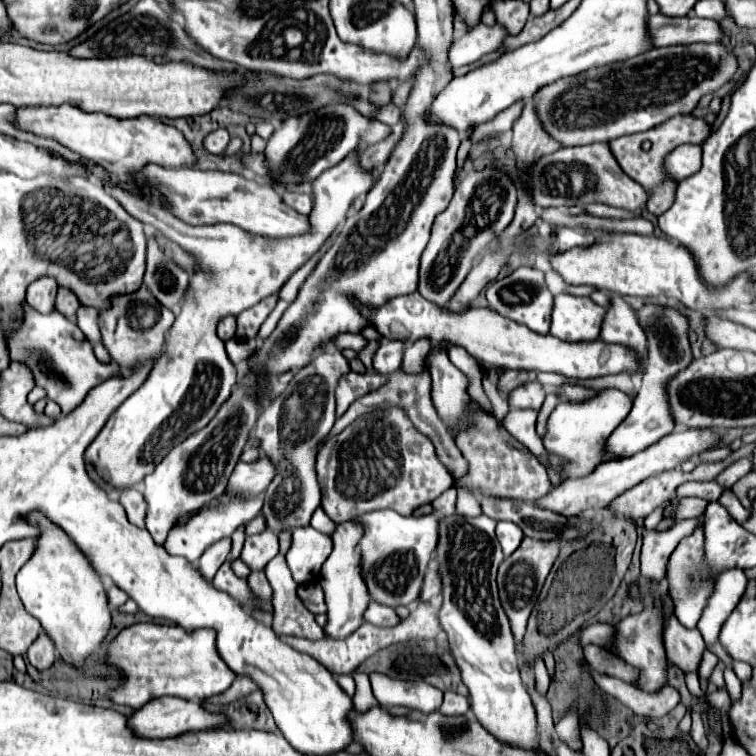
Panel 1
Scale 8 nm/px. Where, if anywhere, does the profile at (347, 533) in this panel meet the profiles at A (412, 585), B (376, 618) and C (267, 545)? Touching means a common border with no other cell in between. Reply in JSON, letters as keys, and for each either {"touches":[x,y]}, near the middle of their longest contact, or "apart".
{"A":{"touches":[359,558]},"B":{"touches":[363,611]},"C":"apart"}

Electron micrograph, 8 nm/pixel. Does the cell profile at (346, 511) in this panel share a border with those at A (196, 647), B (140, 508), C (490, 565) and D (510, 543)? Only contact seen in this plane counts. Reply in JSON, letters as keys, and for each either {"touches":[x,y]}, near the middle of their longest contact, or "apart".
{"A":"apart","B":"apart","C":"apart","D":"apart"}

